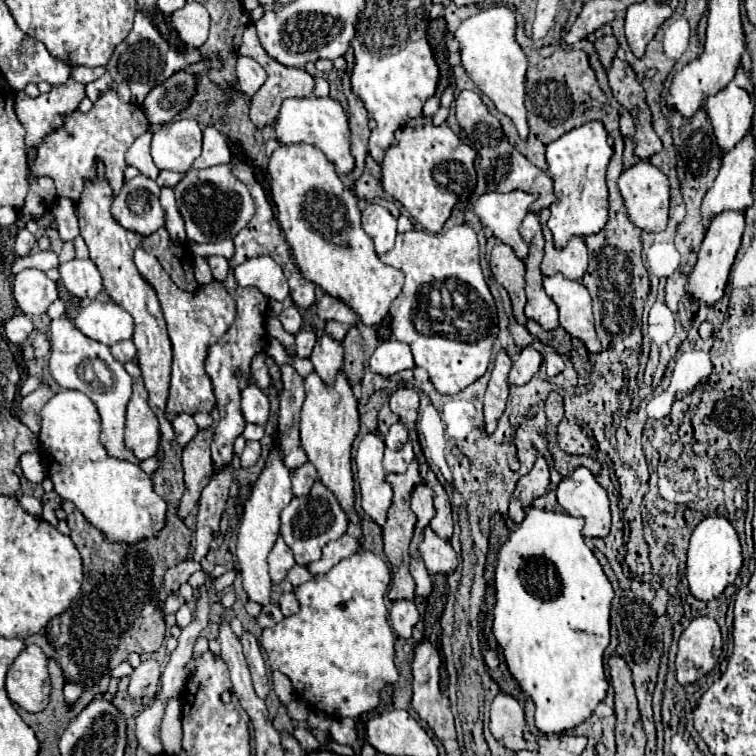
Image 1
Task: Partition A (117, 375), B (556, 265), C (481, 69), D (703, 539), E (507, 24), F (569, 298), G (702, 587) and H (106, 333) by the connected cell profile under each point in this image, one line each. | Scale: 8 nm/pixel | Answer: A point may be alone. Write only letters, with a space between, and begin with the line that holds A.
A
B
C E
D G
F
H

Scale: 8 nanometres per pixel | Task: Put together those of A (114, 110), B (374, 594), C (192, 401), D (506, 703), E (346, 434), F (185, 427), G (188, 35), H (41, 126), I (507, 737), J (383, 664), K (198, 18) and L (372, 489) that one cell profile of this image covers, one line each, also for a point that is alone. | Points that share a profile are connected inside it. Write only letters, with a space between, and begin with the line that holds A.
A
B J
C
D I
E
F
G K
H
L

